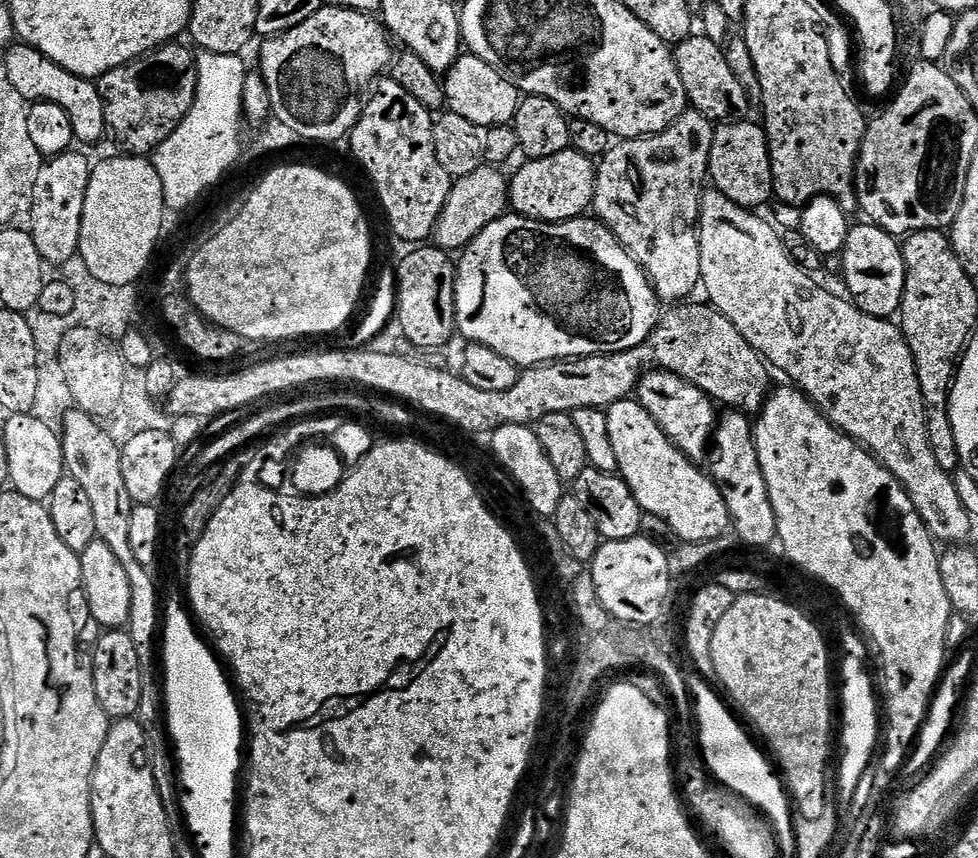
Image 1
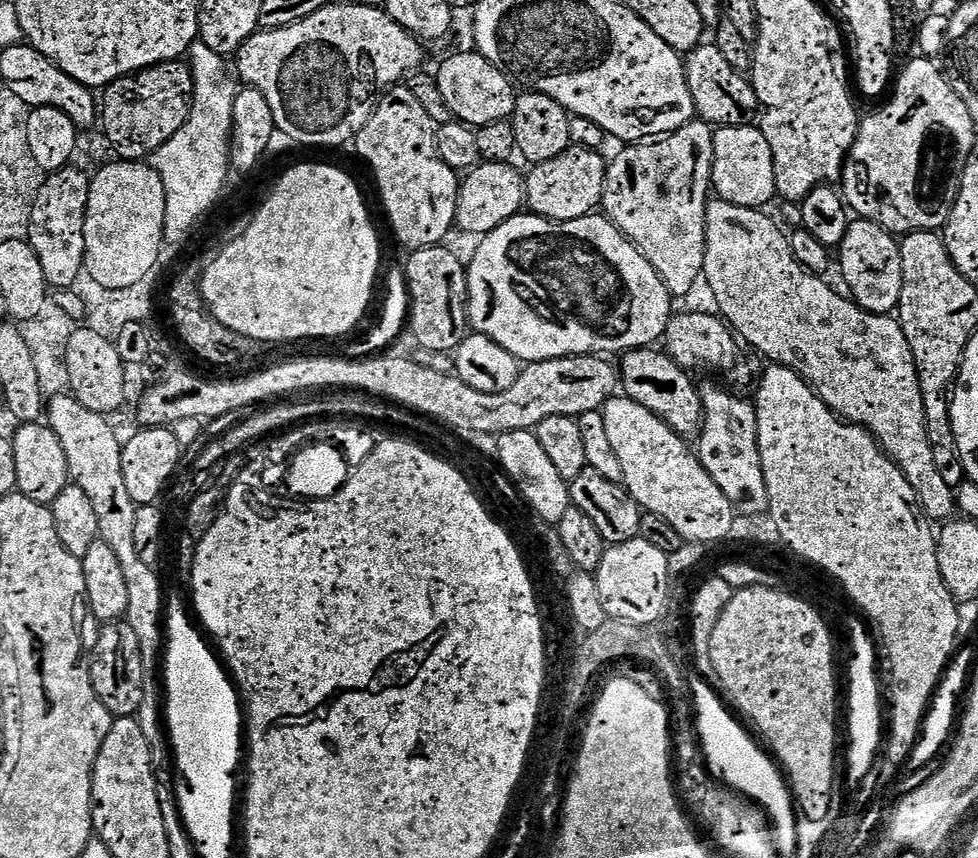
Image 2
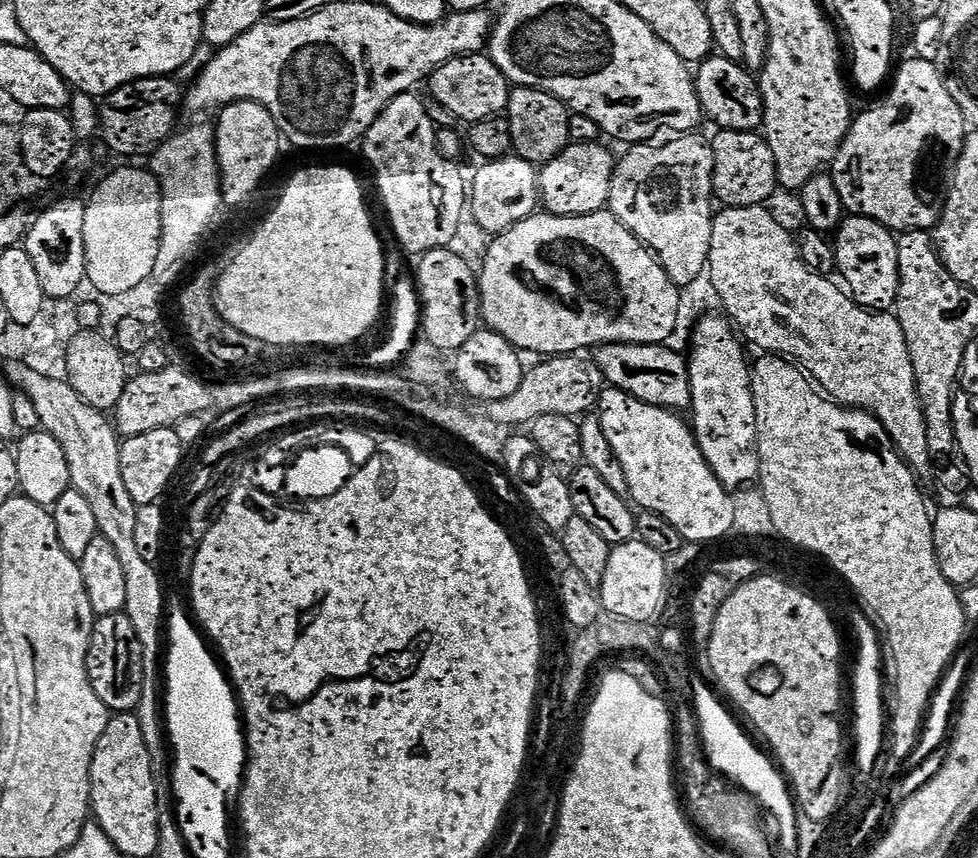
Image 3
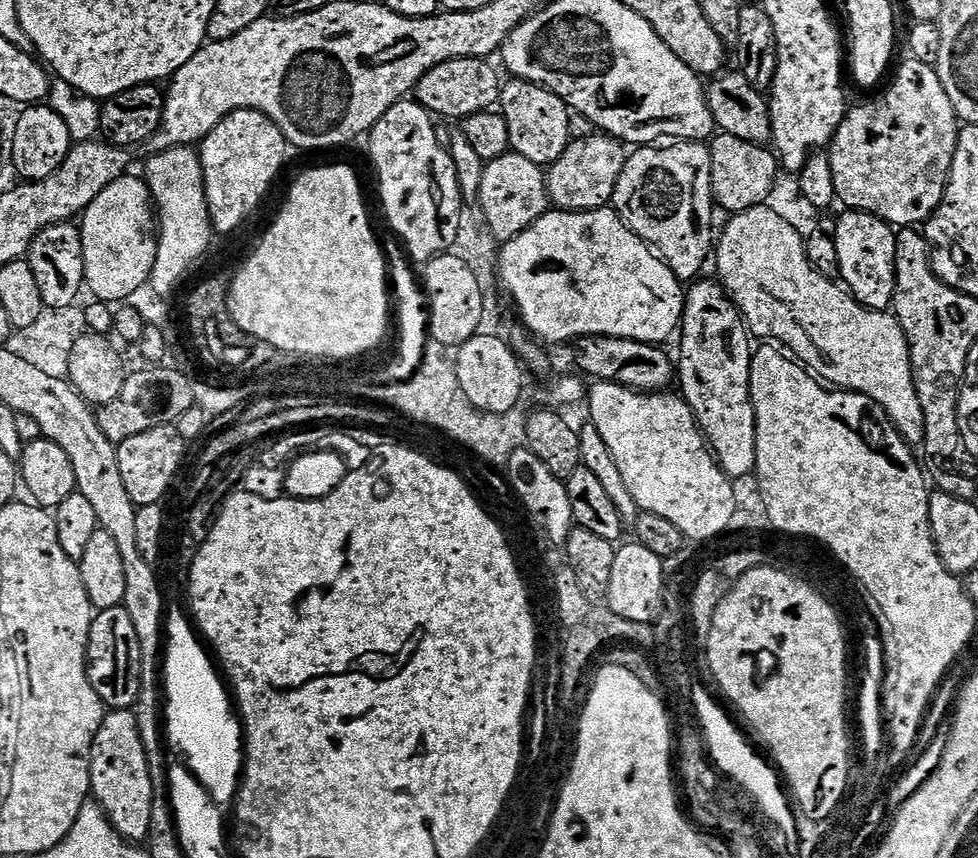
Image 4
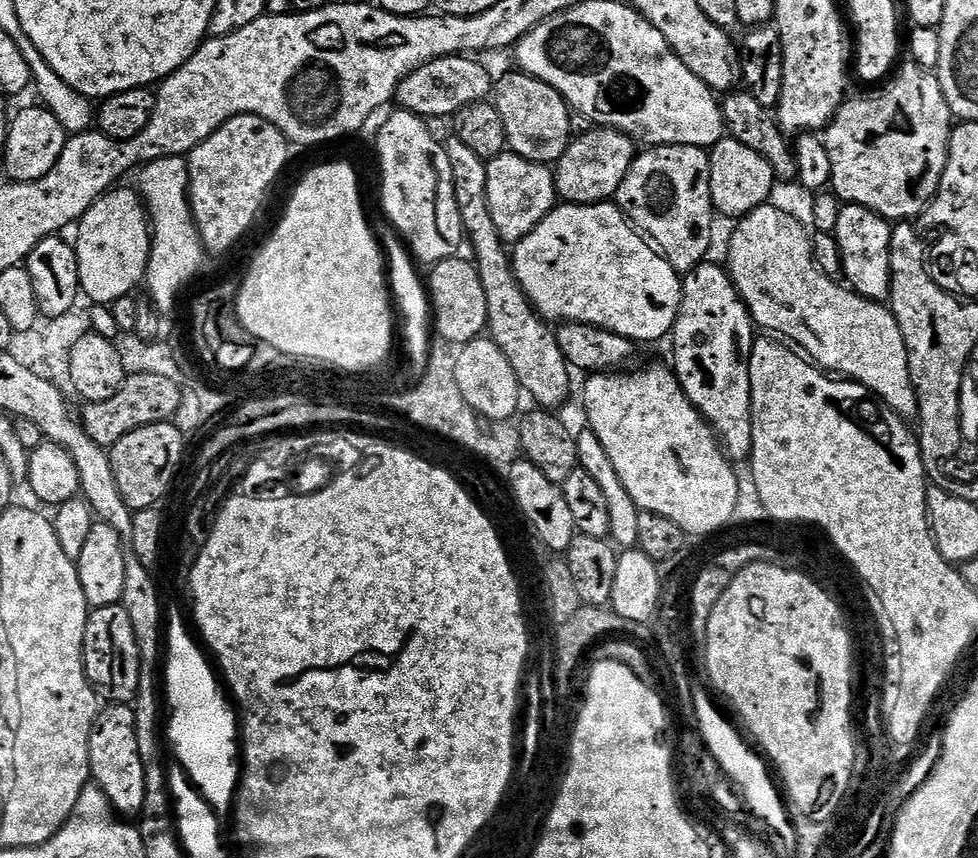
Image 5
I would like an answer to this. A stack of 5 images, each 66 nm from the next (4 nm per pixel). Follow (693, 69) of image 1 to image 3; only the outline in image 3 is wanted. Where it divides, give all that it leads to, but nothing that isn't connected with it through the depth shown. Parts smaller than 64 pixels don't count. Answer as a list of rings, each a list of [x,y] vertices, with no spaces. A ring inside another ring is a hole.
[[[714,54],[701,61],[697,67],[695,81],[701,111],[716,124],[716,128],[727,132],[756,132],[764,125],[764,99],[760,85],[750,76],[741,63]]]

